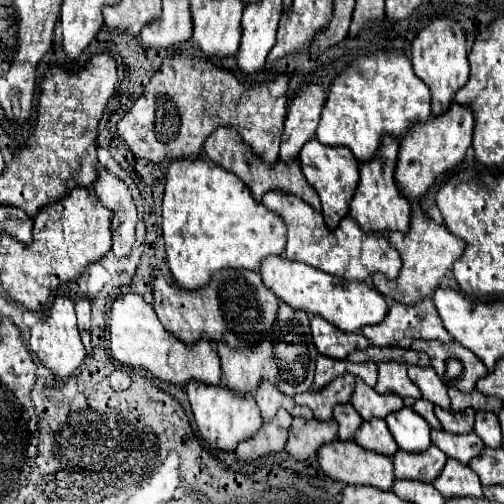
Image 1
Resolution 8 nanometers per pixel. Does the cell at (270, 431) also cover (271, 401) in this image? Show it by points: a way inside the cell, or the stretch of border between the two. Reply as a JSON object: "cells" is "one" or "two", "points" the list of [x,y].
{"cells":"two","points":[[264,421],[270,422],[277,415],[277,412],[280,409],[286,410],[293,417]]}

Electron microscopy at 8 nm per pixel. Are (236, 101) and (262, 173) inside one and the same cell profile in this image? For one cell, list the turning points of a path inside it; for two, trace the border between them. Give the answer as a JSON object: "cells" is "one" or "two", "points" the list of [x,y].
{"cells":"two","points":[[225,127],[234,128],[239,133],[241,140],[248,146],[248,149],[251,149],[251,152],[259,160],[275,165],[278,159]]}

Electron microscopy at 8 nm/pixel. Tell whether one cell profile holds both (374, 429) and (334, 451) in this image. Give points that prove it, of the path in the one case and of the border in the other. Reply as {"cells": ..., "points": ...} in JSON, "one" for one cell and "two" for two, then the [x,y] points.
{"cells":"two","points":[[354,440],[365,450],[392,457]]}

